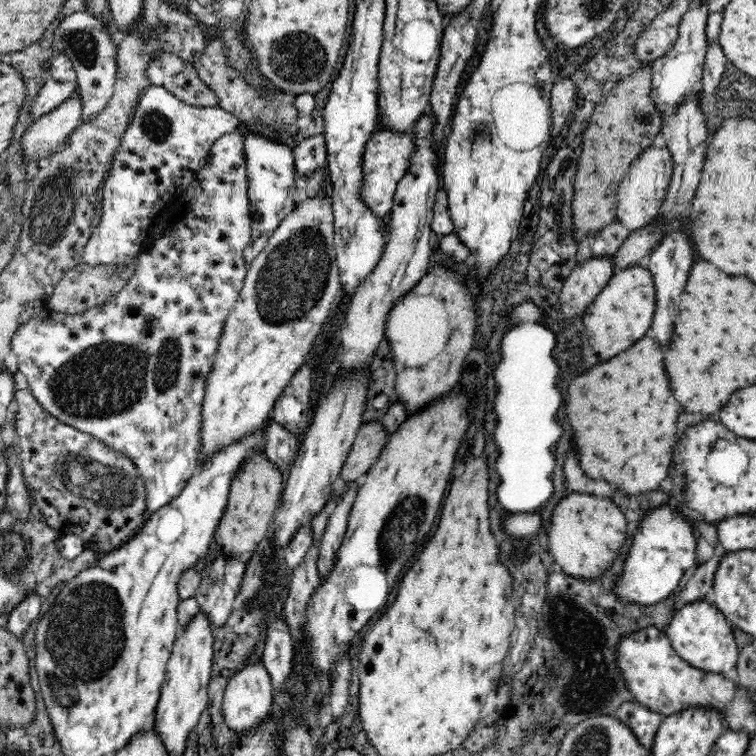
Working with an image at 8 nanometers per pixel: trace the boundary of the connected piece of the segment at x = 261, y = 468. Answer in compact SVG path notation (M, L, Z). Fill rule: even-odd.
M254 452L247 458L242 469L230 484L228 504L222 520L218 522L215 534L215 548L230 556L244 556L247 558L252 552L260 548L264 534L268 532L270 522L274 518L274 510L281 503L281 496L285 485L285 475L280 473L264 452Z

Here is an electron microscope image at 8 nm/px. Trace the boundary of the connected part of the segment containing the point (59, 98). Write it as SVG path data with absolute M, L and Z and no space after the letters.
M48 79L38 92L38 96L33 100L30 108L32 118L40 118L42 115L53 111L64 102L72 93L78 91L78 84L75 82L56 82Z

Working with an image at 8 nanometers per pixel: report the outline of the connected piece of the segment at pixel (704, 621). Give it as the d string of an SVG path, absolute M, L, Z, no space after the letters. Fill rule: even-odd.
M704 599L686 603L675 611L670 624L663 631L670 639L677 655L688 664L693 665L694 668L721 674L737 681L736 660L738 660L738 646L734 641L732 624L715 605L704 601Z

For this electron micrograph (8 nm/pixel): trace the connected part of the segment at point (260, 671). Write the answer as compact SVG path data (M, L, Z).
M262 662L246 664L240 672L234 674L227 684L223 702L220 704L224 722L233 731L250 730L258 726L273 709L273 683Z

